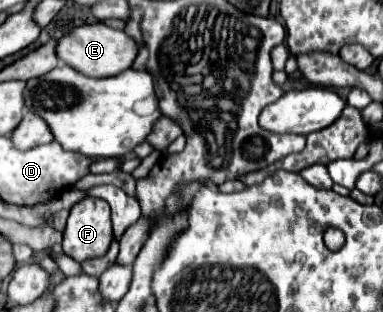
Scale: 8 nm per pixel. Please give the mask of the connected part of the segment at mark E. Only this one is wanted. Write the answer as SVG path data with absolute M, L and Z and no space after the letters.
M92 23L92 25L82 25L72 33L64 35L58 41L56 53L64 63L68 63L70 67L74 67L76 71L88 77L114 77L120 71L126 71L132 67L138 55L138 45L130 35L126 35L120 29L106 27L104 23Z

